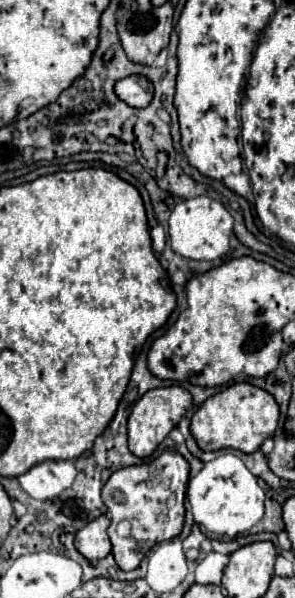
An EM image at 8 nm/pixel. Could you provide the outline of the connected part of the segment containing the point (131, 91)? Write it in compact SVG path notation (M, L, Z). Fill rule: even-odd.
M133 74L115 82L115 94L131 108L147 108L153 100L153 86L145 76Z

